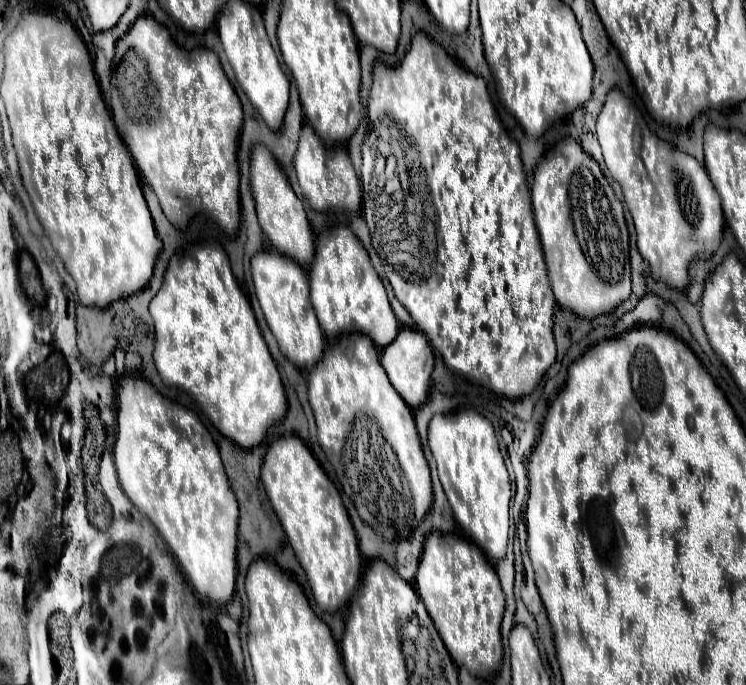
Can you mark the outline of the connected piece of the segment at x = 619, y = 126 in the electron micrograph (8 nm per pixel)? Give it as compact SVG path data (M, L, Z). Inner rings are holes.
M618 89L606 97L598 115L596 135L610 175L622 185L638 235L638 251L650 275L674 289L686 289L692 261L708 259L722 239L724 215L720 197L712 189L706 169L692 155L676 151L670 143L650 133L640 111ZM636 121L640 127L640 151L634 151Z

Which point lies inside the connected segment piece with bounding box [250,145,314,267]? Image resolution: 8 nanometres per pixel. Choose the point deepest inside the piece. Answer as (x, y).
(281, 214)

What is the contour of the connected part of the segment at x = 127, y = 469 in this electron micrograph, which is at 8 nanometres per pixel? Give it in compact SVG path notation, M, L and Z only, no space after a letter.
M124 377L118 389L118 439L114 445L114 463L120 485L128 499L160 531L174 553L182 573L192 587L216 603L230 603L236 581L236 543L238 543L238 503L228 485L220 453L210 435L194 435L178 421L168 417L164 397L140 377Z

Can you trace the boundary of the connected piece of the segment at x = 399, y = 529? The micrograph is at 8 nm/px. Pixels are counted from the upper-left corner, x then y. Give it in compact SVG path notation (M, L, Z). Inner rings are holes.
M352 333L330 345L308 377L308 395L316 417L318 443L332 463L344 493L352 499L360 519L388 541L402 541L404 537L410 537L432 507L434 493L430 469L414 425L414 413L390 385L372 339Z

